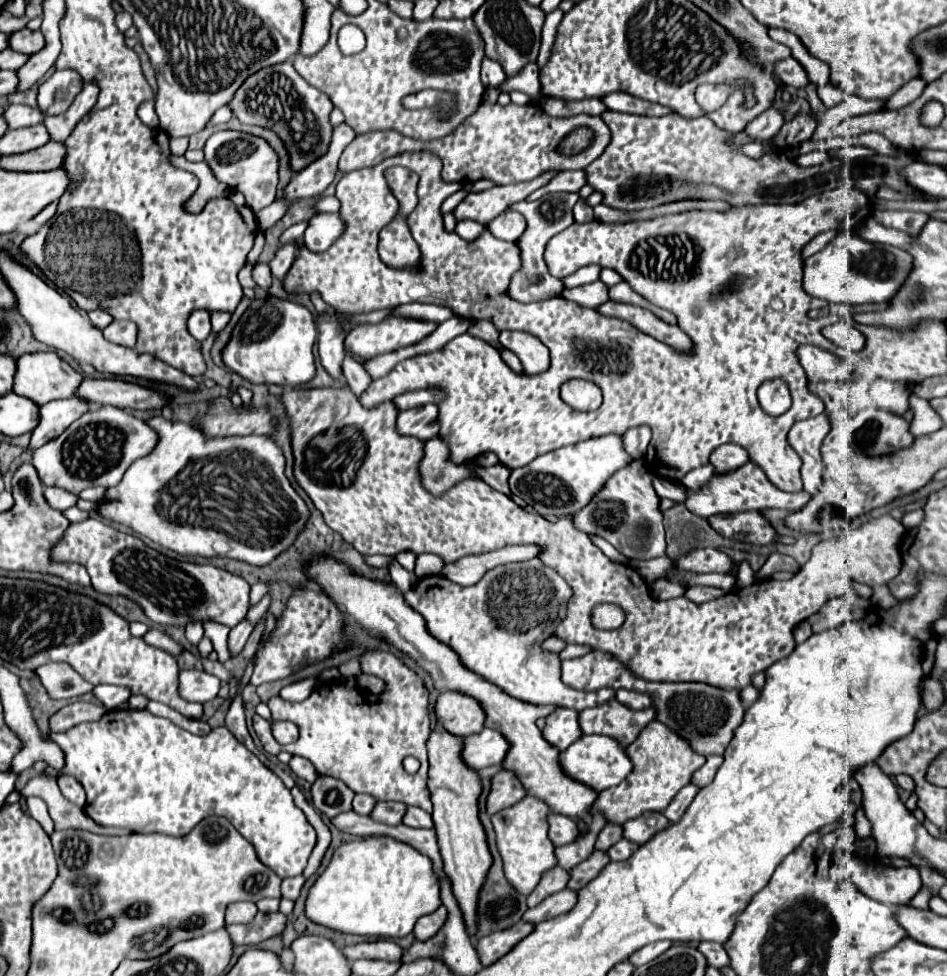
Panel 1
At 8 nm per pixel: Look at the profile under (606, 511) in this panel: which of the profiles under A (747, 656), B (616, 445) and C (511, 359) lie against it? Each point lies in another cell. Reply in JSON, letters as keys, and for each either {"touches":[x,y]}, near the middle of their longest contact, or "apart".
{"A":{"touches":[579,528]},"B":{"touches":[602,486]},"C":"apart"}

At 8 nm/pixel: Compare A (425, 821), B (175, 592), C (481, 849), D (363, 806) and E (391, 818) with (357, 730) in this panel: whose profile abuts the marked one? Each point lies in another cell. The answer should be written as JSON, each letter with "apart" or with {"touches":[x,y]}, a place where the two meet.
{"A":{"touches":[420,808]},"B":"apart","C":{"touches":[427,772]},"D":{"touches":[369,794]},"E":{"touches":[393,801]}}

